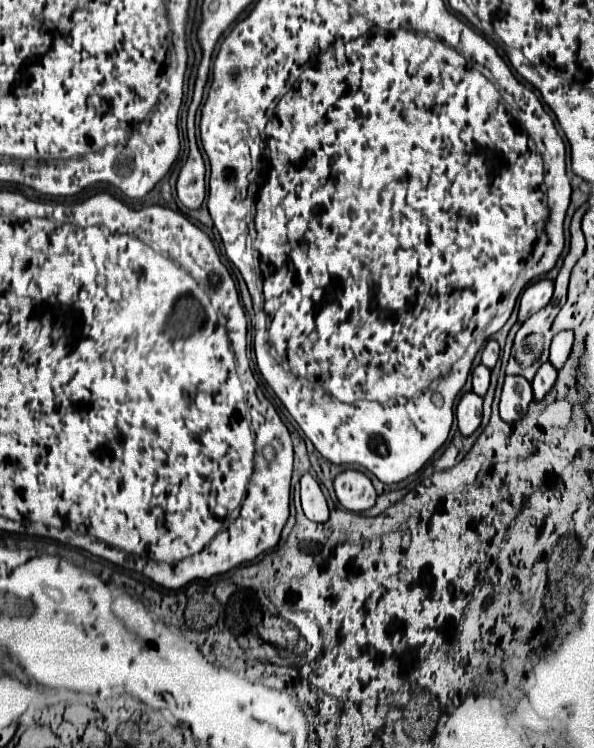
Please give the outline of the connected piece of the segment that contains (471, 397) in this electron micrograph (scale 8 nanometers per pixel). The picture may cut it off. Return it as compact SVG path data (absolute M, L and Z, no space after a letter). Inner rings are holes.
M465 392L457 404L455 416L459 420L459 430L463 436L473 434L479 424L481 424L481 406L483 406L483 398L477 396L475 392Z

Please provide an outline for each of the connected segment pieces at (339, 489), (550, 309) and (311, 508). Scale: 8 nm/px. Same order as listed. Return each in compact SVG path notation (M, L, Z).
M351 468L337 474L337 478L333 480L333 488L339 504L351 512L361 512L371 508L377 498L371 480L363 472Z
M551 300L545 308L523 322L513 342L507 374L521 374L527 380L533 380L541 362L549 360L549 344L553 338L551 324L559 310L561 300Z
M311 474L301 476L301 508L303 508L303 514L313 522L325 522L329 518L327 500L317 480L311 478Z

